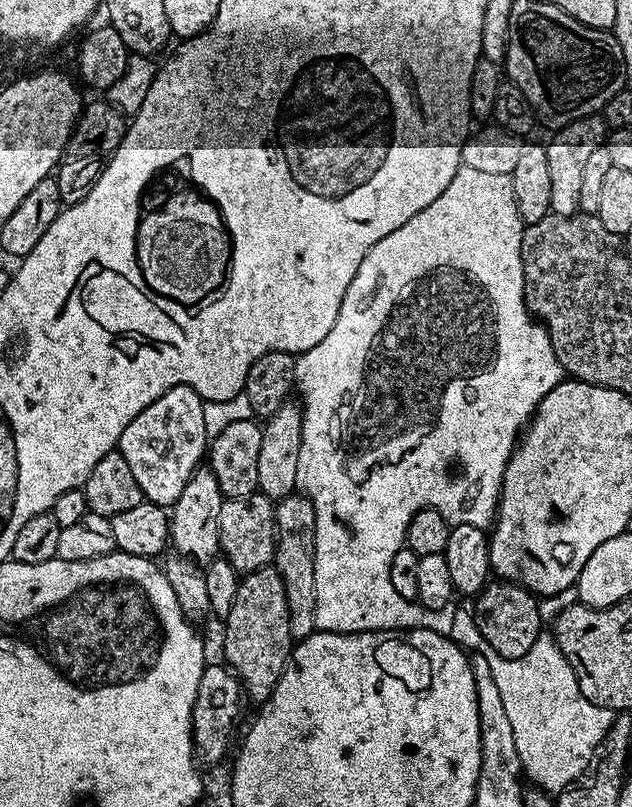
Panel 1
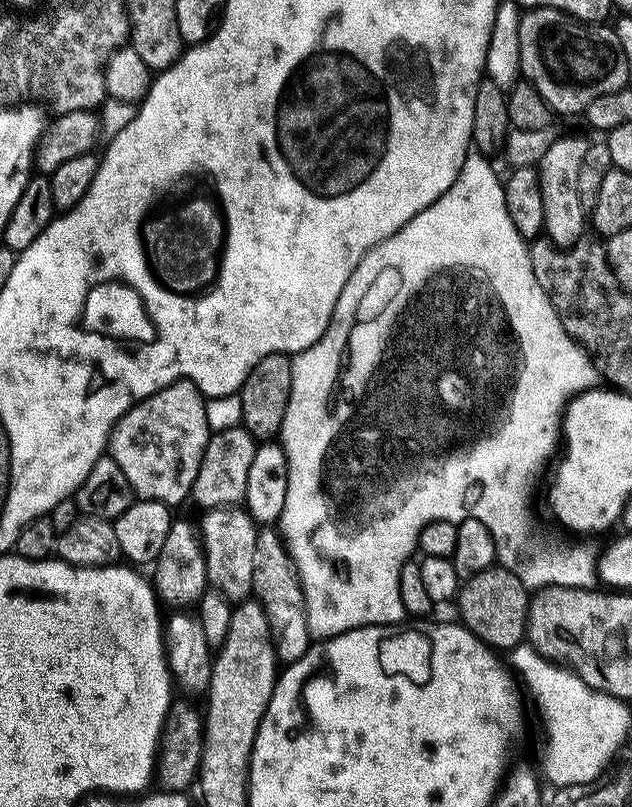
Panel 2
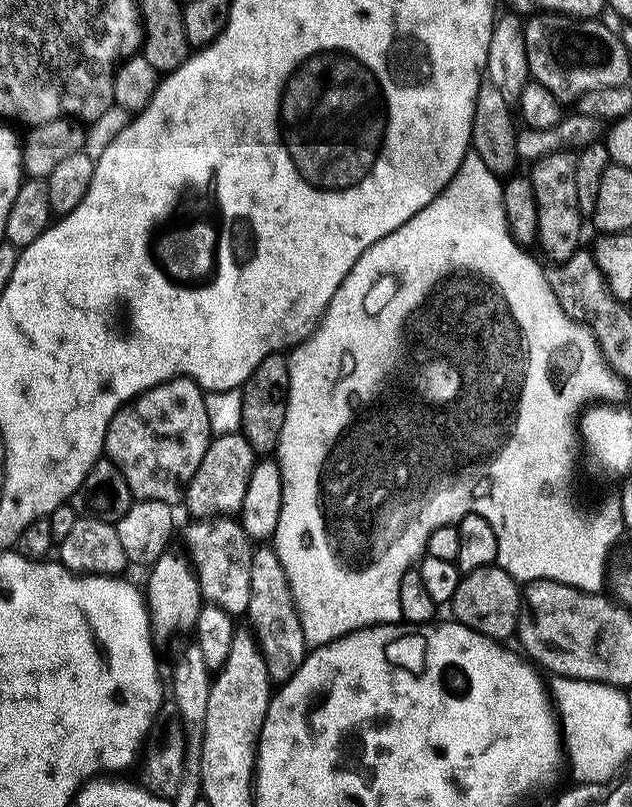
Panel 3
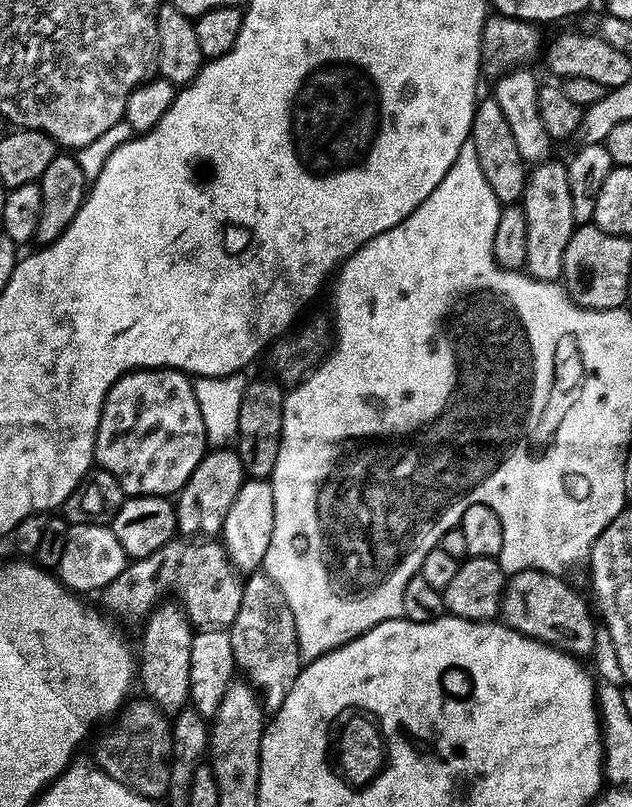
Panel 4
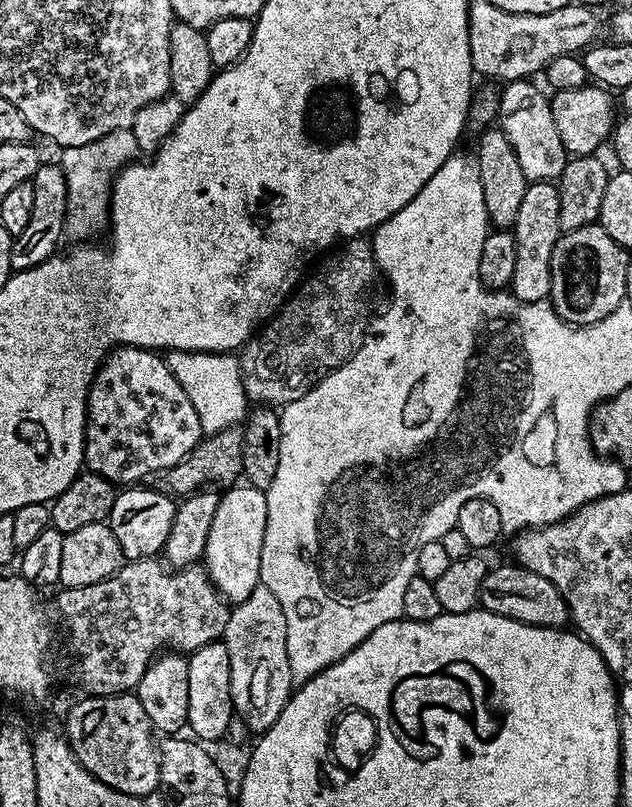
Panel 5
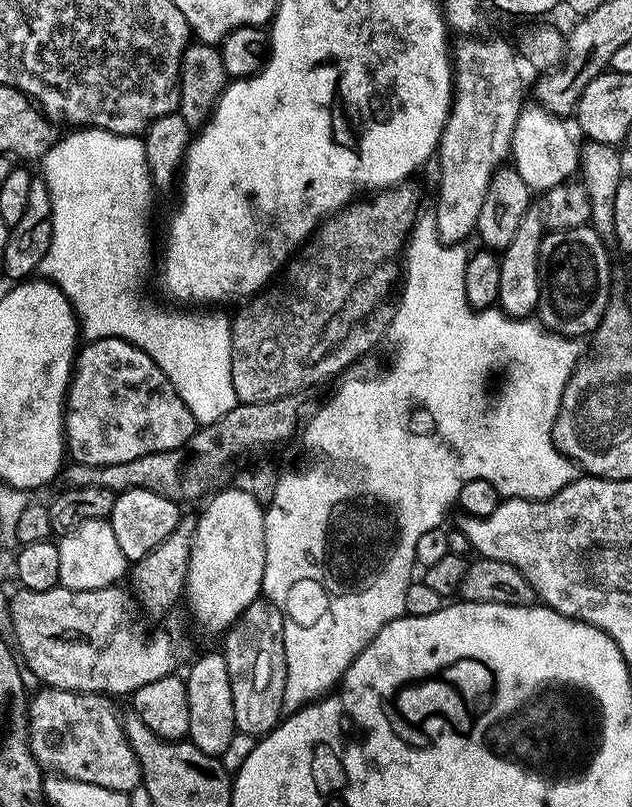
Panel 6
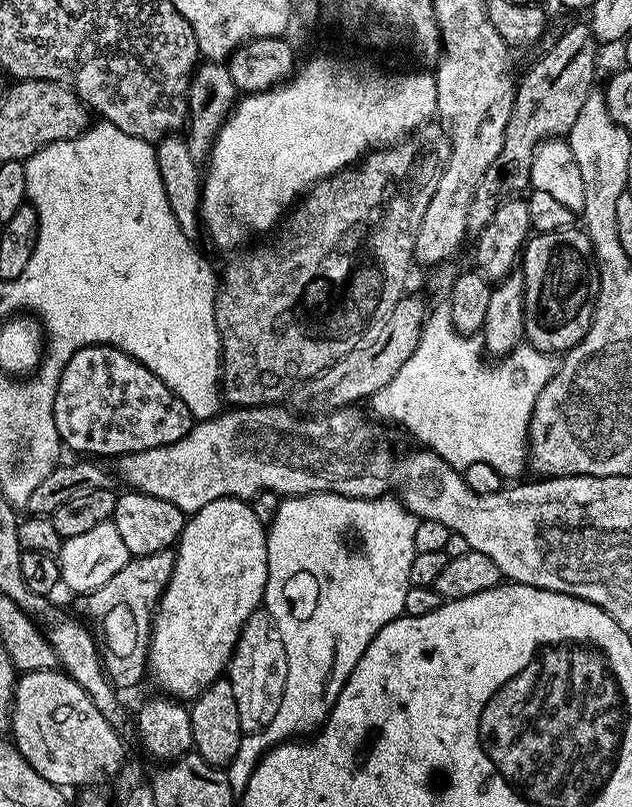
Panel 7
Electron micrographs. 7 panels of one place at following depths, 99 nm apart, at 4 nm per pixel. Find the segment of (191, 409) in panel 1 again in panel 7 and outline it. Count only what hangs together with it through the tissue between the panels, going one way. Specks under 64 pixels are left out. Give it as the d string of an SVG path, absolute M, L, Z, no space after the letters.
M91 344L89 348L78 350L60 375L58 390L54 398L54 426L58 426L60 443L65 449L73 448L88 458L119 458L142 450L154 450L158 446L173 444L192 429L194 421L186 402L178 398L146 366L142 366L132 356L127 356L121 348L106 344Z

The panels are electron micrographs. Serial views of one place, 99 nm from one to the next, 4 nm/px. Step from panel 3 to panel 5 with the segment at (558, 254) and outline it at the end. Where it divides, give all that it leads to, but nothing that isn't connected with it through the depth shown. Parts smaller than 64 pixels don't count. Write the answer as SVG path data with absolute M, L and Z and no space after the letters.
M551 180L531 181L522 194L522 207L518 210L518 218L514 225L516 249L514 257L514 278L510 285L512 295L522 302L538 302L548 300L550 290L550 254L554 254L554 246L560 237L560 190Z

